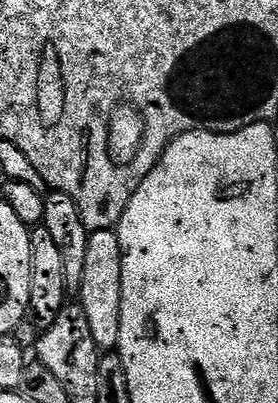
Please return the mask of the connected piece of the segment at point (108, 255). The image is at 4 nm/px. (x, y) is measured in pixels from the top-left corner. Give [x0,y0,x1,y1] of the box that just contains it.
[79,231,121,349]

